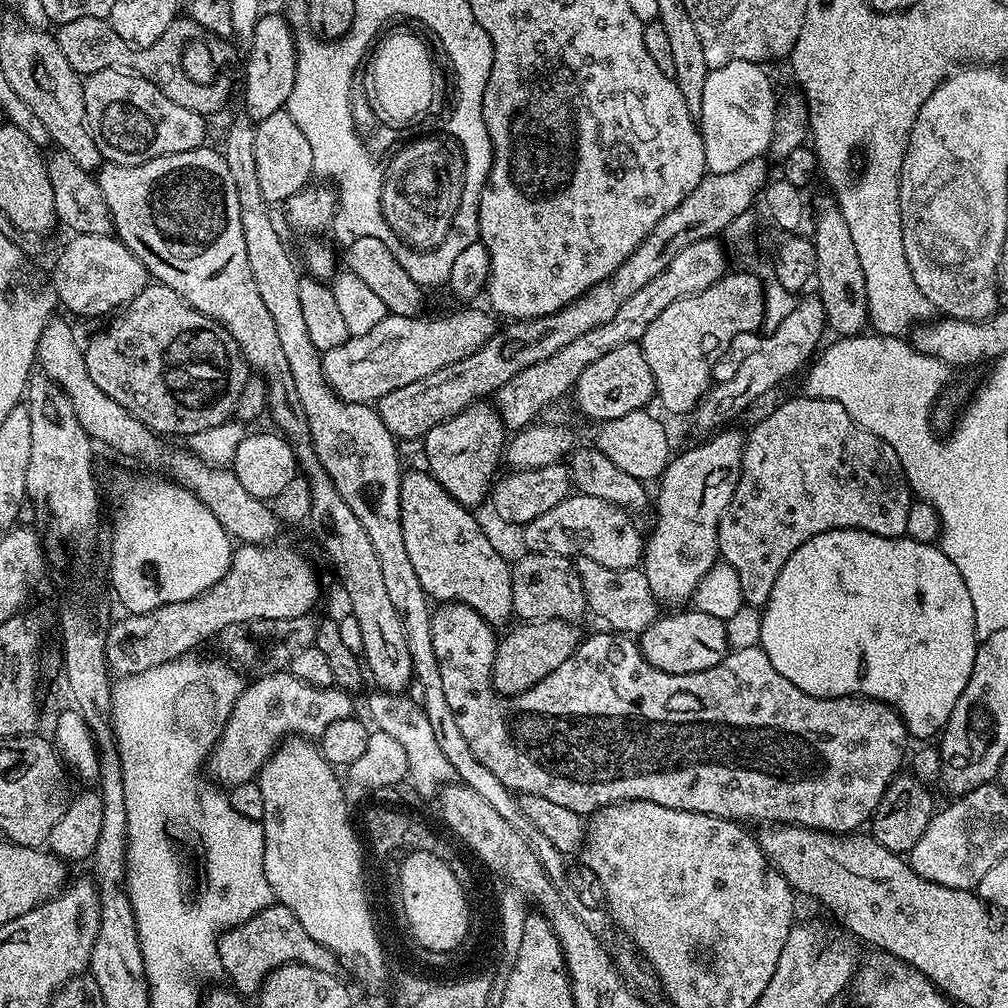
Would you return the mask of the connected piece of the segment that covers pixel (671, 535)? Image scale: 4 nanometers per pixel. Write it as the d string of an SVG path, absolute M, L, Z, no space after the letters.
M736 428L722 431L712 434L717 436L710 437L705 444L686 449L681 456L673 455L660 475L660 489L654 492L656 525L646 536L642 569L653 597L661 605L687 605L698 582L718 562L720 519L730 506L740 481L746 439L745 433Z

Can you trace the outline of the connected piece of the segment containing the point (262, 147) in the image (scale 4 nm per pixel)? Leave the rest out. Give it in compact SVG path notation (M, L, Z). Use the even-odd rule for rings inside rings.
M287 110L270 114L270 118L256 124L254 166L258 170L258 183L262 190L262 198L268 201L269 205L276 206L276 203L279 205L298 191L304 190L314 176L312 162L310 142L306 142L302 130L298 130L298 122L290 118Z

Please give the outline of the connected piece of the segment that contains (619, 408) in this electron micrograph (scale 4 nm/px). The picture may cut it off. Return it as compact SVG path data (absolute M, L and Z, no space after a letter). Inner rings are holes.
M639 343L623 344L618 346L618 350L610 350L610 354L602 354L598 362L590 362L590 366L586 366L576 379L575 392L576 404L582 415L607 422L610 418L619 420L622 414L644 410L656 395L656 383L654 374L650 374L650 366L646 366L644 351Z

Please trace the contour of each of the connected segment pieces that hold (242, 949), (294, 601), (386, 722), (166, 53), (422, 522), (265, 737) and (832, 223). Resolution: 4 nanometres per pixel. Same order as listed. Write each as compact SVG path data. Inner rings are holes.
M279 902L269 904L246 922L221 931L216 953L220 956L223 975L228 975L229 982L233 984L229 985L244 998L255 997L264 985L264 979L283 964L305 964L314 966L314 970L330 973L337 971L336 964L338 968L337 957L322 946L322 942L314 942L314 938L302 930L302 922L298 922L292 911Z
M240 544L232 553L226 574L210 590L158 610L125 615L108 630L104 650L113 673L135 676L167 660L177 660L196 650L200 640L219 637L226 626L270 618L298 618L309 615L320 596L316 572L300 556L268 544Z
M373 691L373 695L366 702L367 719L375 728L401 743L406 750L408 780L416 791L424 796L432 795L437 788L451 783L455 779L453 766L447 761L446 756L434 741L434 730L431 729L430 720L421 705L413 703L407 695L401 693Z
M83 16L74 22L66 22L55 29L54 35L62 46L62 54L66 54L66 62L81 77L94 74L103 68L118 68L134 72L152 80L170 98L170 102L178 102L178 106L186 106L186 110L194 110L201 114L216 112L228 100L232 92L232 71L237 71L236 52L228 42L216 52L211 44L209 33L204 31L190 18L177 18L170 26L166 26L166 34L145 48L130 46L113 30L107 19L98 16Z
M405 471L400 478L400 530L402 532L402 542L406 544L406 554L410 554L410 563L414 565L414 574L418 574L418 582L422 582L422 590L425 596L436 602L455 602L465 604L473 608L484 620L495 622L504 620L512 612L512 570L509 561L504 561L504 556L492 545L492 540L480 529L480 524L475 520L473 513L469 509L462 507L458 502L454 502L448 497L448 492L442 490L442 486L427 471L408 472Z
M275 672L265 676L255 677L252 684L243 689L240 697L234 702L234 710L230 710L230 718L226 722L224 732L220 735L219 742L213 746L206 761L206 769L223 786L241 784L247 780L256 780L260 774L260 768L272 757L280 741L290 736L303 736L305 738L318 738L330 726L330 722L336 722L342 718L353 715L353 697L342 688L314 688L294 678L291 672Z
M831 199L828 200L821 202L821 212L816 216L816 229L810 232L816 251L814 288L825 312L827 327L833 328L840 338L859 336L869 327L866 278L862 274L862 262L858 262L858 250L846 227L846 218L842 218L839 207Z

